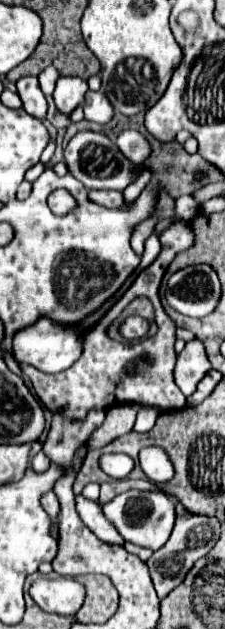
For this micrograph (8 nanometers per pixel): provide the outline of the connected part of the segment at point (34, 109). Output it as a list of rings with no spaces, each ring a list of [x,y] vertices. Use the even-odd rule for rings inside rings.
[[[22,77],[16,81],[16,87],[18,87],[18,95],[24,103],[24,111],[38,119],[44,119],[44,115],[48,111],[48,103],[46,103],[44,93],[40,91],[38,77]]]

